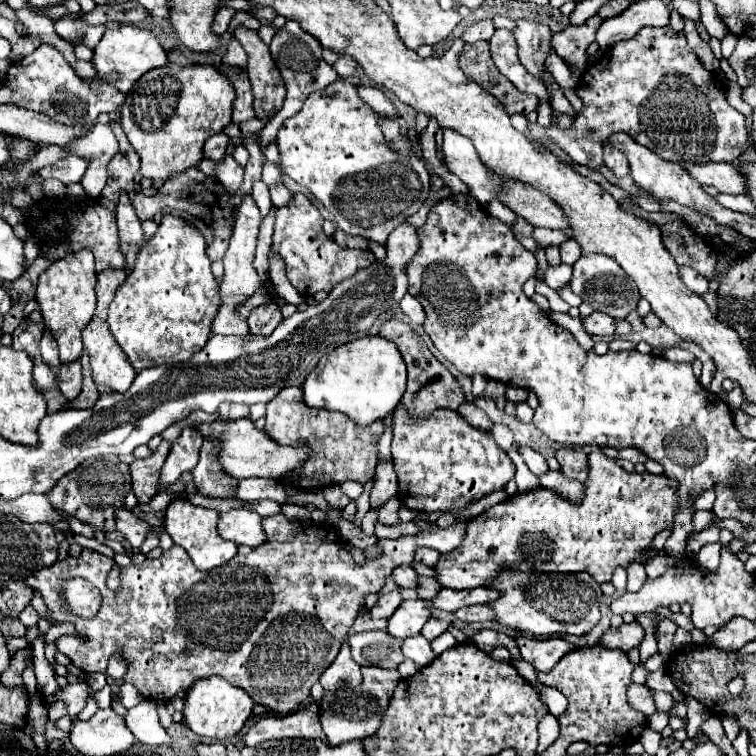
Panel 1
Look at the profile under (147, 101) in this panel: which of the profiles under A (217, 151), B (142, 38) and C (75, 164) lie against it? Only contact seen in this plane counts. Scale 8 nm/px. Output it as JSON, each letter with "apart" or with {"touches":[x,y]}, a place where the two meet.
{"A":{"touches":[207,140]},"B":{"touches":[145,73]},"C":"apart"}

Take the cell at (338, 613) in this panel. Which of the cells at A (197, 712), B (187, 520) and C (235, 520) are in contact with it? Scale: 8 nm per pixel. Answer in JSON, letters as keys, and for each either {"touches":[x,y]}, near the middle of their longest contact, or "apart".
{"A":{"touches":[226,682]},"B":{"touches":[197,567]},"C":{"touches":[260,543]}}

